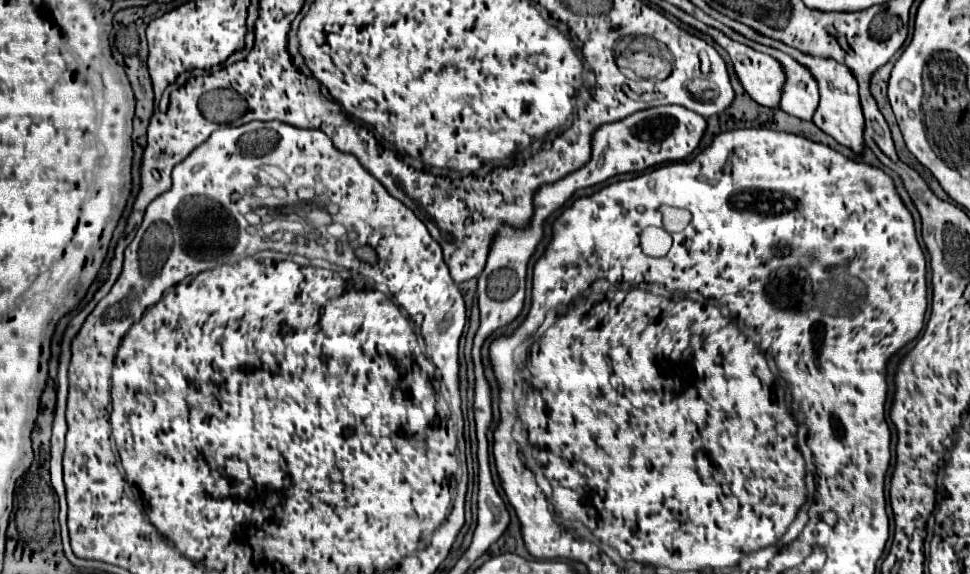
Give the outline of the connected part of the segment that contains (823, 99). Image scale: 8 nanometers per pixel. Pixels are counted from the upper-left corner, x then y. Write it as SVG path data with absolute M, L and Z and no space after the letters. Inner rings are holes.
M792 48L792 52L796 52L794 58L800 60L800 64L812 68L812 74L818 78L818 84L820 84L820 106L816 110L816 116L812 118L814 124L820 130L824 130L828 136L832 136L836 142L840 142L842 146L848 146L854 152L862 152L864 150L864 114L860 108L856 76L850 72L846 64L836 62L832 58L804 54L798 48Z

